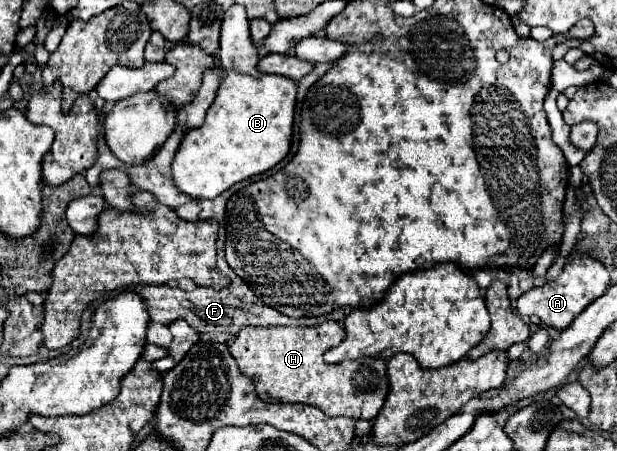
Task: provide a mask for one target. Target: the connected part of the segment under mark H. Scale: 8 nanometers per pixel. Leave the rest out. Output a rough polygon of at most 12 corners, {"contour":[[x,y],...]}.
{"contour":[[245,327],[227,347],[259,399],[371,421],[375,357],[327,365],[319,327]]}

